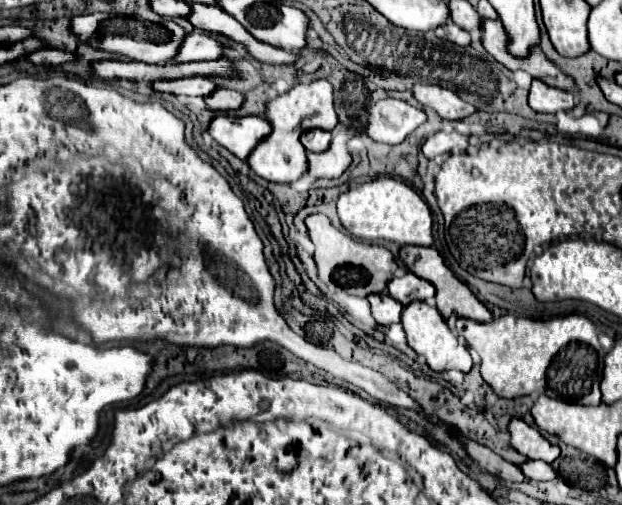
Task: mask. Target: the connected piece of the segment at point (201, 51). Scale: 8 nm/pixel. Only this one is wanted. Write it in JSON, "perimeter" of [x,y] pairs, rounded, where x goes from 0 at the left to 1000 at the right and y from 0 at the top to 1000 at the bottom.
{"perimeter":[[[304,65],[304,77],[297,77],[297,93],[291,93],[291,109],[285,109],[285,125],[352,117],[362,101],[365,101],[365,89],[349,81],[346,73],[323,69],[323,65]]]}

